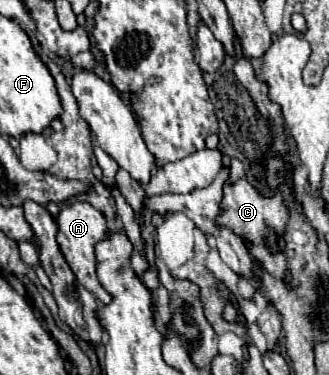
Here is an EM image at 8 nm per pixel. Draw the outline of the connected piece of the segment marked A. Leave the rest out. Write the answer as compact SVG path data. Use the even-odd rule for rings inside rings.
M74 202L74 204L70 204L70 208L60 210L56 222L58 222L58 244L60 244L60 250L62 250L68 266L72 268L76 280L88 292L92 292L100 304L110 304L112 296L102 288L102 284L96 278L96 264L98 262L96 262L96 256L94 256L96 244L110 236L106 218L96 208L92 208L88 202Z

